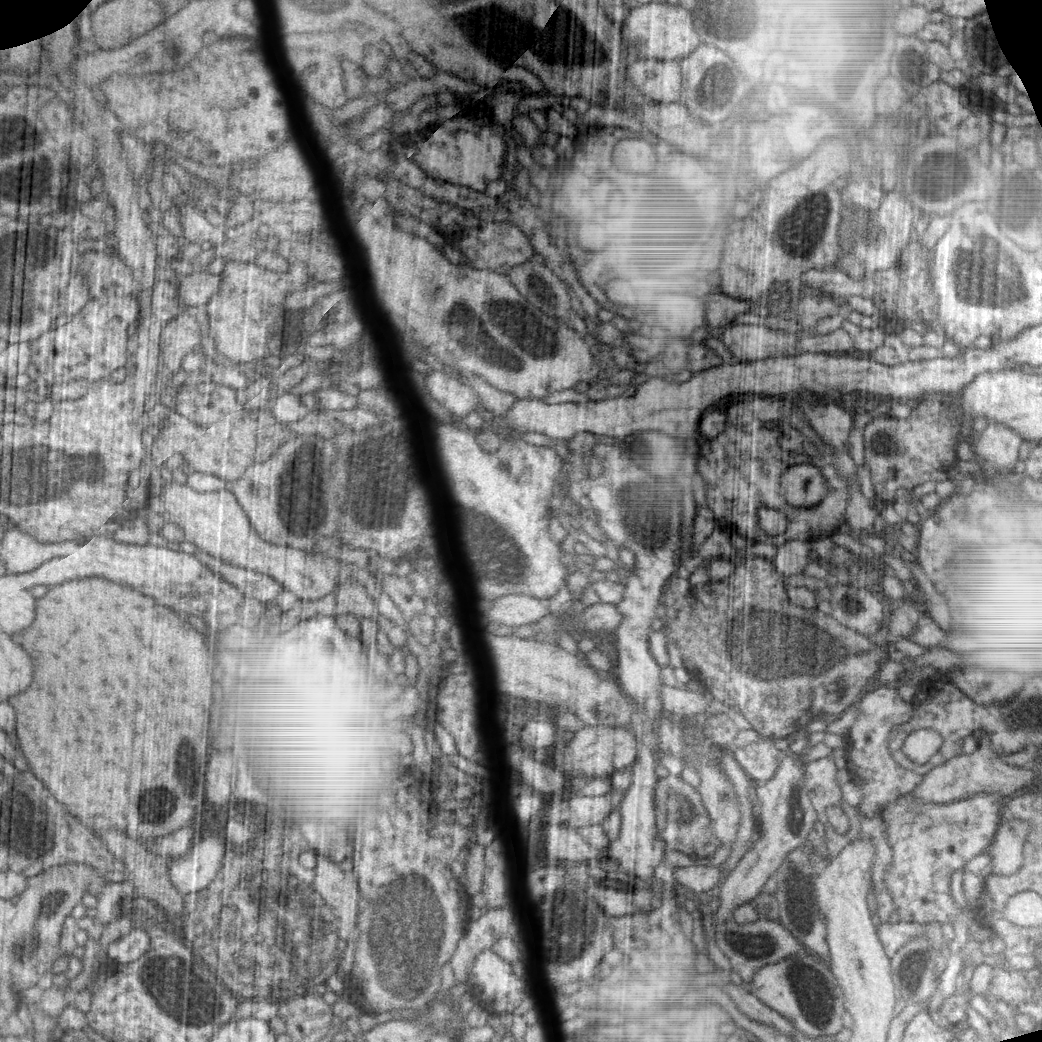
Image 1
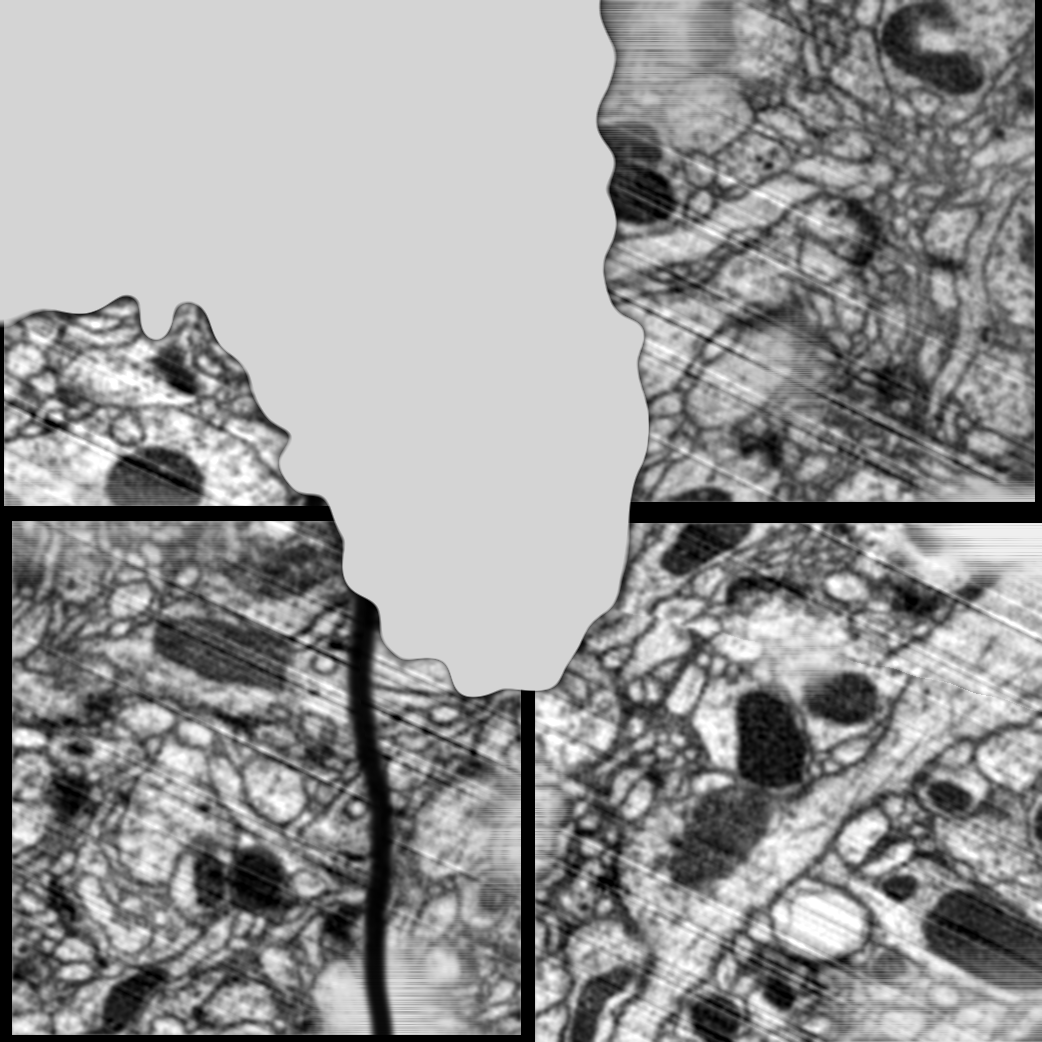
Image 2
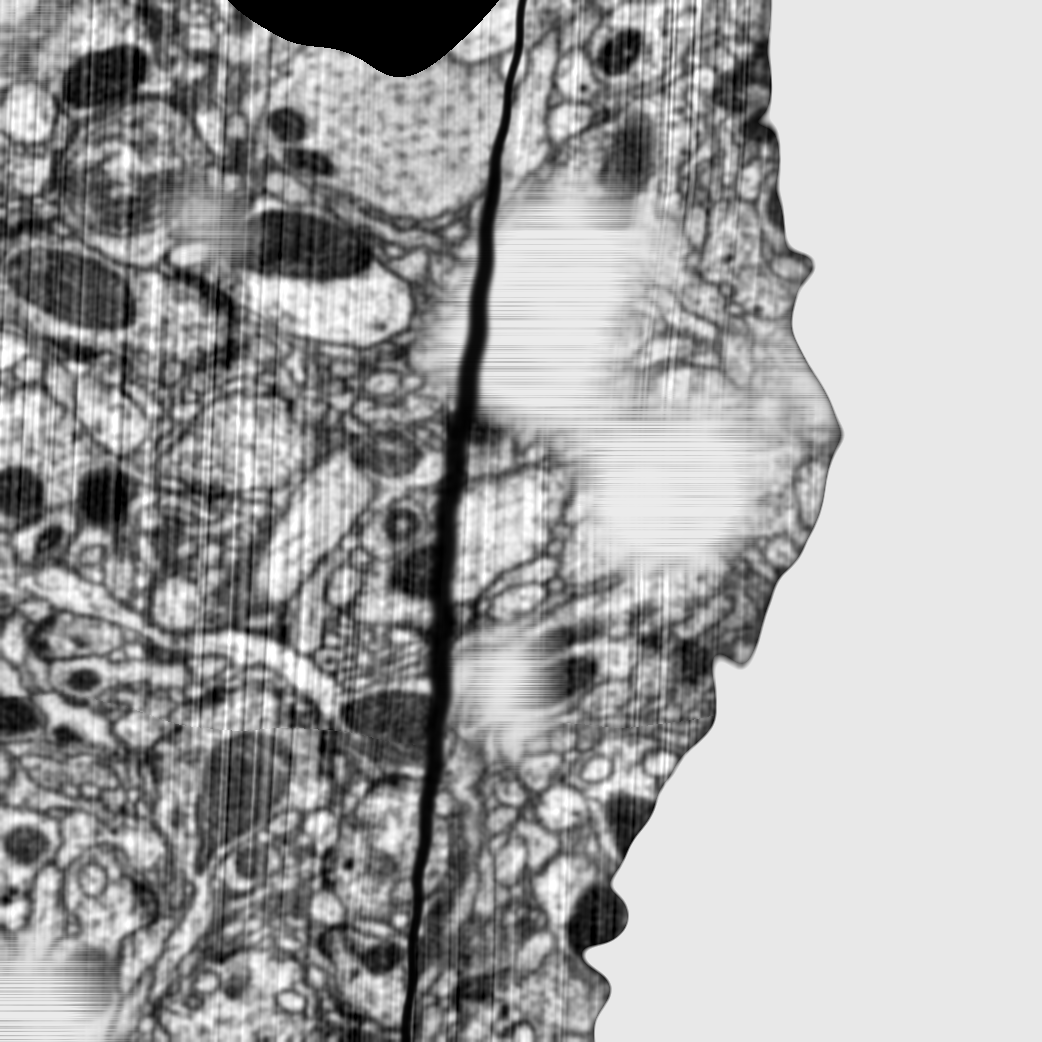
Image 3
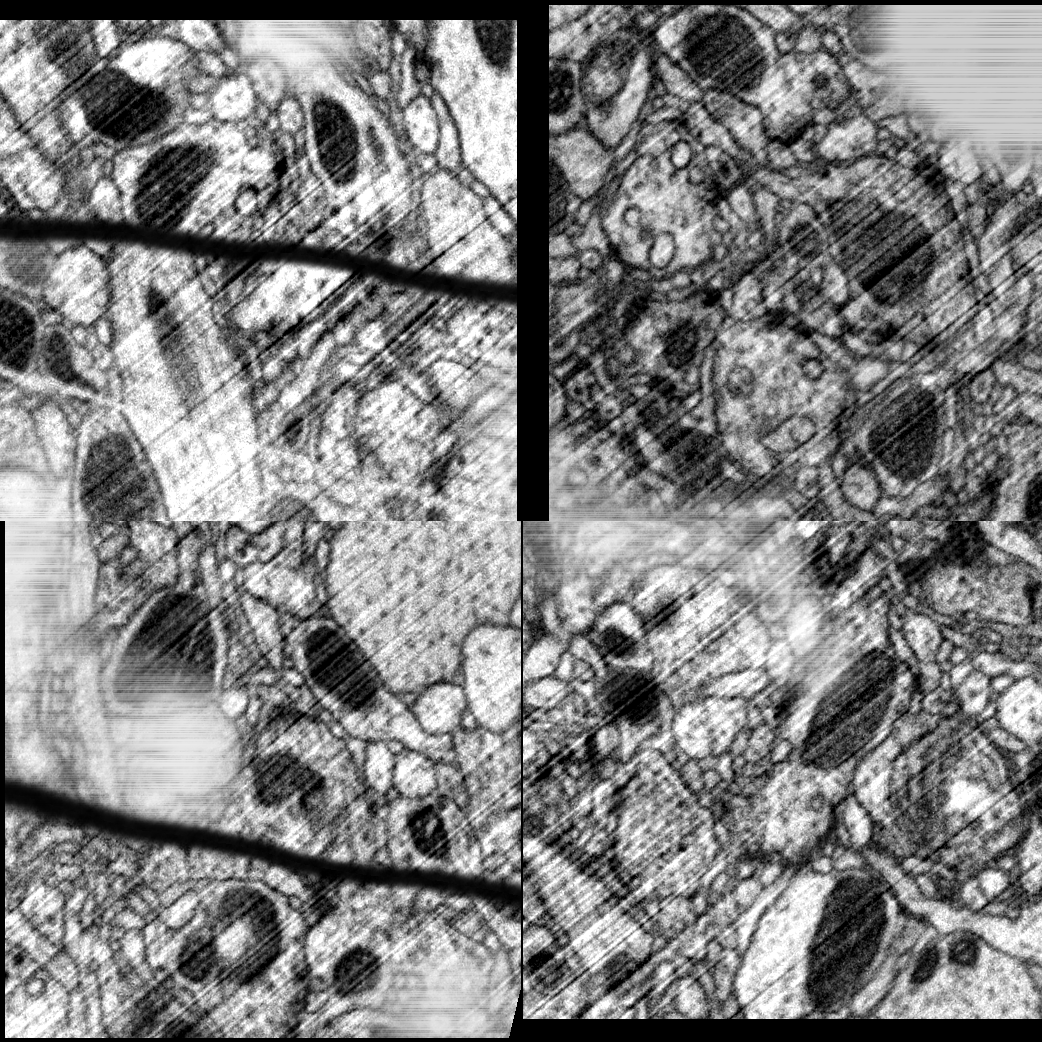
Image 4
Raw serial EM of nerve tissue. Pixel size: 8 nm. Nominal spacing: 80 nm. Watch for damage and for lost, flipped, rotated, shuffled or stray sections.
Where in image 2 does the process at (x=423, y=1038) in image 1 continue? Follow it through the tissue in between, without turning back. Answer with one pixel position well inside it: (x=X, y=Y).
(x=130, y=600)

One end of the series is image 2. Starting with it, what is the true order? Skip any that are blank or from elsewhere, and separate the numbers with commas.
2, 4, 3, 1

